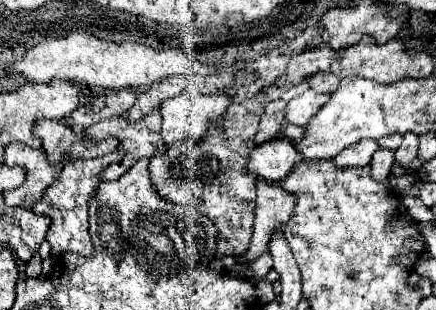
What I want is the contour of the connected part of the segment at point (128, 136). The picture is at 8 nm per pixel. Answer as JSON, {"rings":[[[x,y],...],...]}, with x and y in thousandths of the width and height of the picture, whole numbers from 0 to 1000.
{"rings":[[[353,352],[344,371],[335,371],[321,390],[294,390],[289,377],[257,377],[225,390],[193,416],[193,448],[206,455],[234,455],[248,442],[271,448],[271,481],[284,487],[284,526],[307,526],[307,513],[353,506],[372,487],[381,487],[381,468],[372,461],[362,435],[362,410],[372,397],[372,371],[362,352]]]}

